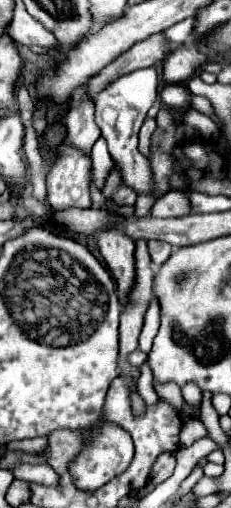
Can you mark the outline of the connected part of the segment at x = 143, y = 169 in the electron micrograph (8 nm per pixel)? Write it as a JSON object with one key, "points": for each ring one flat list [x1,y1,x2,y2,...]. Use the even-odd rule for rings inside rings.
{"points":[[152,66,134,70,118,78,94,98,96,124,102,130,102,138,108,144,108,152,116,164,118,174,122,176,122,186,132,188,136,194,152,194,152,196,156,192,152,166,150,160,142,156,138,150,138,130,156,98,158,98,158,74]]}

